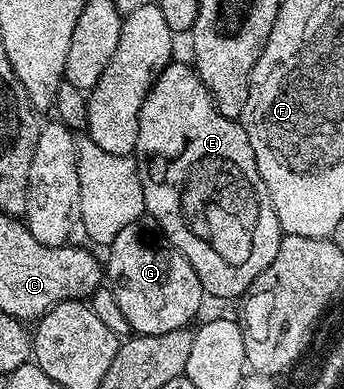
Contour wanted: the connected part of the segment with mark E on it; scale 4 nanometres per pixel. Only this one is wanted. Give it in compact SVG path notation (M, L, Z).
M172 61L168 63L167 68L160 73L157 81L152 85L145 105L141 105L137 145L133 155L139 164L141 189L145 193L145 205L147 206L146 214L155 218L154 226L158 228L163 238L183 254L185 261L189 261L189 265L193 265L193 273L197 273L204 292L208 296L216 295L219 299L236 298L238 300L246 295L249 285L253 285L256 277L265 269L269 269L269 261L273 261L273 257L277 257L277 249L281 245L285 232L279 227L279 218L273 209L269 193L265 189L265 181L261 181L261 173L257 169L257 161L253 157L253 145L249 145L249 133L245 133L242 122L225 117L220 113L209 89L201 81L201 77L195 72L194 66L190 62Z

